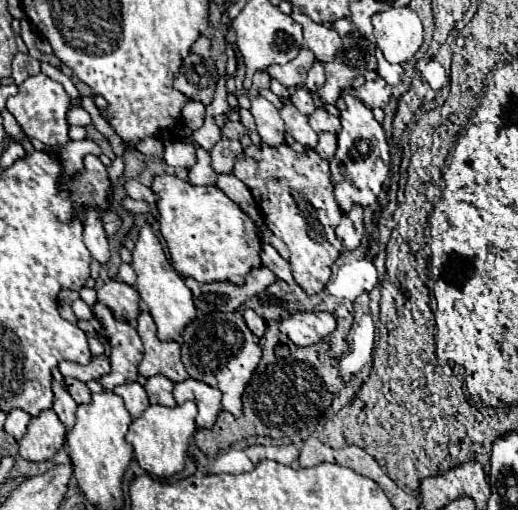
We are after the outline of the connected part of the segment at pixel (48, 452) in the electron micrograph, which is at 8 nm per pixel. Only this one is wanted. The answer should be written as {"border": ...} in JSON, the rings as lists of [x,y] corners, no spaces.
{"border":[[[53,409],[41,411],[27,425],[27,433],[19,441],[19,455],[29,461],[49,461],[63,447],[65,425]]]}

